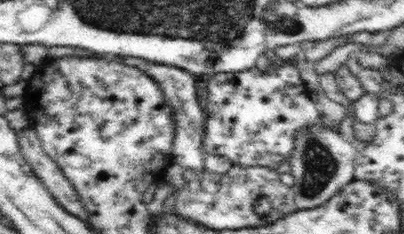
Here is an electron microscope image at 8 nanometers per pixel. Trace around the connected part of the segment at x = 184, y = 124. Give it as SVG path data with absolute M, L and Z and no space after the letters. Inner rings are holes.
M122 57L117 59L121 60L123 64L129 67L135 67L153 78L163 91L165 103L171 107L173 111L173 119L175 119L175 134L173 142L173 160L181 166L181 168L188 168L194 172L201 172L205 168L205 152L203 147L203 135L205 132L204 124L206 123L206 112L199 105L197 100L197 90L195 90L195 80L191 74L173 68L167 64L157 64L149 62L142 58Z

